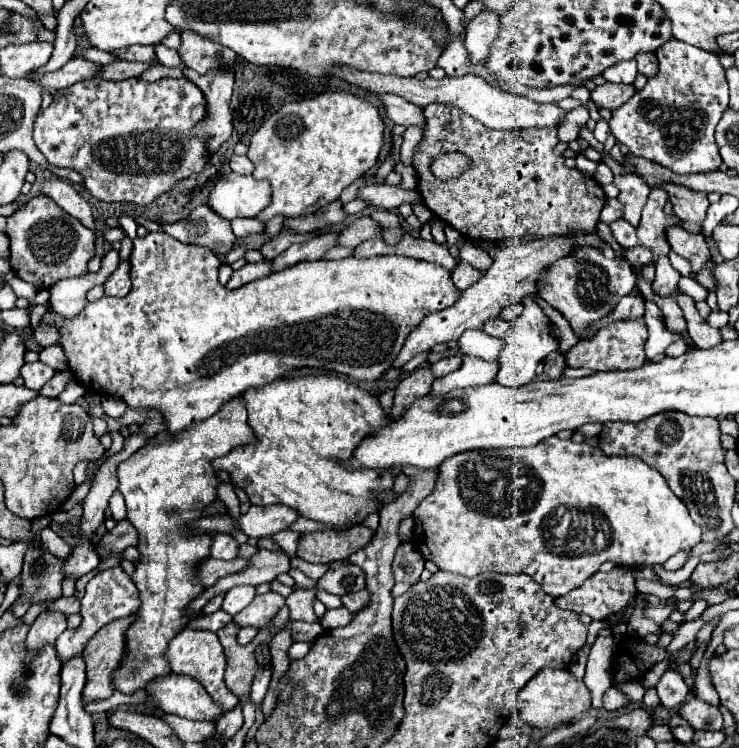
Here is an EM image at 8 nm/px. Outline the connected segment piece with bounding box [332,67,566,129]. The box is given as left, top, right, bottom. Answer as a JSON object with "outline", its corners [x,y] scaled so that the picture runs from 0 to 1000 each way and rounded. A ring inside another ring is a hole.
{"outline":[[[455,90],[449,92],[452,103],[460,103],[476,114],[484,114],[495,122],[503,124],[536,124],[547,130],[549,135],[576,143],[582,138],[601,138],[601,140],[614,140],[633,151],[636,156],[647,159],[652,167],[663,172],[717,172],[717,170],[742,170],[742,167],[755,167],[760,154],[766,151],[763,146],[755,146],[752,140],[744,138],[725,138],[714,130],[706,127],[693,127],[679,119],[671,119],[660,114],[652,103],[644,100],[628,100],[628,103],[601,103],[601,106],[574,106],[566,108],[563,103],[539,103],[539,100],[506,100],[495,95],[482,95],[482,92],[468,92],[468,90]]]}

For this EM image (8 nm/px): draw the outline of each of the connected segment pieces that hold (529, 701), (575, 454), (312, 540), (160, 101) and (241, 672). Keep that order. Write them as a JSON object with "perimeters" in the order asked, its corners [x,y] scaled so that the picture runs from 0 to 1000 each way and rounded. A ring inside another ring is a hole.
{"perimeters":[[[[731,894],[706,921],[701,932],[701,948],[706,964],[717,967],[725,975],[750,975],[758,969],[771,967],[777,959],[798,948],[798,921],[790,916],[790,910],[779,908],[766,894]]],[[[742,584],[739,590],[731,590],[725,598],[690,598],[690,600],[639,600],[628,606],[617,606],[614,611],[606,611],[595,622],[595,635],[587,659],[582,664],[571,667],[563,683],[558,686],[563,702],[560,702],[560,726],[566,729],[571,745],[576,750],[590,753],[595,763],[612,763],[631,771],[644,771],[650,766],[712,766],[717,769],[731,785],[747,795],[758,798],[774,790],[777,785],[788,782],[798,769],[809,763],[809,758],[820,750],[828,750],[831,755],[842,758],[866,758],[866,755],[888,755],[904,750],[909,742],[915,742],[920,734],[936,734],[942,726],[950,723],[950,707],[936,697],[928,675],[909,659],[909,654],[901,648],[901,640],[874,622],[863,611],[823,611],[809,598],[798,598],[793,592],[777,592],[777,590],[760,590],[755,584]]],[[[493,702],[474,705],[468,710],[425,710],[406,715],[403,745],[417,753],[449,753],[468,747],[490,734],[503,721],[503,710]]],[[[138,103],[108,108],[95,119],[81,119],[70,127],[70,138],[60,146],[46,164],[46,189],[60,210],[76,223],[92,223],[111,234],[114,247],[133,269],[173,269],[184,274],[200,274],[241,242],[271,231],[281,213],[281,189],[263,180],[263,170],[279,156],[276,124],[246,106],[217,106],[208,111],[192,106],[146,108]]],[[[384,811],[376,820],[376,825],[369,828],[368,840],[353,841],[349,852],[345,852],[333,865],[322,862],[322,857],[319,857],[322,838],[314,836],[314,833],[292,846],[300,865],[303,865],[303,873],[309,878],[303,913],[322,934],[330,934],[330,932],[338,929],[338,918],[341,918],[341,910],[344,910],[344,902],[346,902],[346,894],[349,894],[345,878],[348,864],[352,861],[364,862],[371,849],[387,836],[387,830],[390,830],[390,811]]]]}

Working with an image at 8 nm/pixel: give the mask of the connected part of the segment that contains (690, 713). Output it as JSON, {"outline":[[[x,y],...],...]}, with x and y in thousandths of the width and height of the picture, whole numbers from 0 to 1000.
{"outline":[[[934,934],[934,937],[923,940],[917,948],[917,956],[923,961],[928,961],[939,977],[945,977],[945,975],[953,975],[953,977],[977,975],[977,956],[974,956],[972,945],[955,943],[947,934]]]}

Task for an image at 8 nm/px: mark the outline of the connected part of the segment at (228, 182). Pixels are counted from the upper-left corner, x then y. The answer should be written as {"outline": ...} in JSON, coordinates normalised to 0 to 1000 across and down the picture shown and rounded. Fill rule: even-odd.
{"outline":[[[309,231],[290,247],[290,261],[281,261],[281,277],[298,290],[314,295],[319,290],[346,290],[365,271],[368,250],[363,242],[349,242],[341,234]]]}

